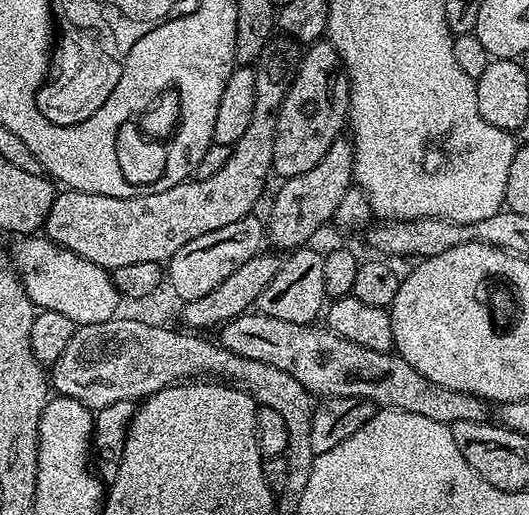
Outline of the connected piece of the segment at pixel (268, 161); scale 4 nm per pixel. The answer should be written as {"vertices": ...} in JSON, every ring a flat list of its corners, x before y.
{"vertices":[[285,34,275,35,266,43,264,50,253,65,256,74,256,106,252,110,252,119,240,142,230,149,228,162,212,174,212,178,186,180,183,184,172,186,163,192,147,192,132,198,116,198,104,194,88,194,62,190,57,193,48,210,44,225,46,239,60,248,72,250,80,258,92,262,96,266,112,270,116,266,129,266,135,262,156,262,162,264,180,250,192,238,200,238,200,234,212,234,212,230,220,230,220,226,228,226,232,222,240,222,240,218,251,215,255,211,258,199,266,188,266,179,271,179,274,163,272,162,272,146,276,142,276,122,280,114,280,106,292,86,302,61,304,48,296,40,291,40]]}

